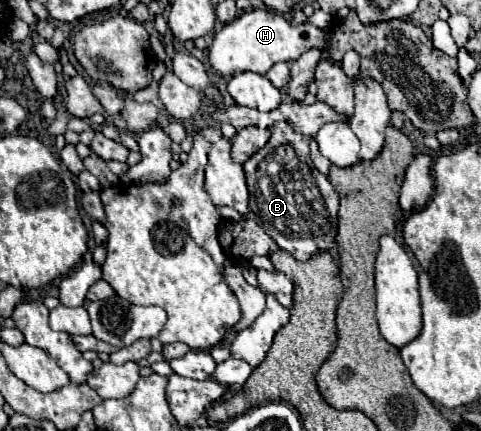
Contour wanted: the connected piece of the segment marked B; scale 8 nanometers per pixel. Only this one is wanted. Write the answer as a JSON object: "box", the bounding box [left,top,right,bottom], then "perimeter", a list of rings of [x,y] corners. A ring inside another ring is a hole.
{"box":[244,122,340,262],"perimeter":[[[278,122],[274,124],[266,146],[244,162],[250,210],[256,214],[256,222],[282,250],[302,262],[332,246],[332,232],[336,234],[336,210],[340,205],[339,195],[330,180],[314,168],[308,142],[310,138],[298,134],[290,122]]]}

